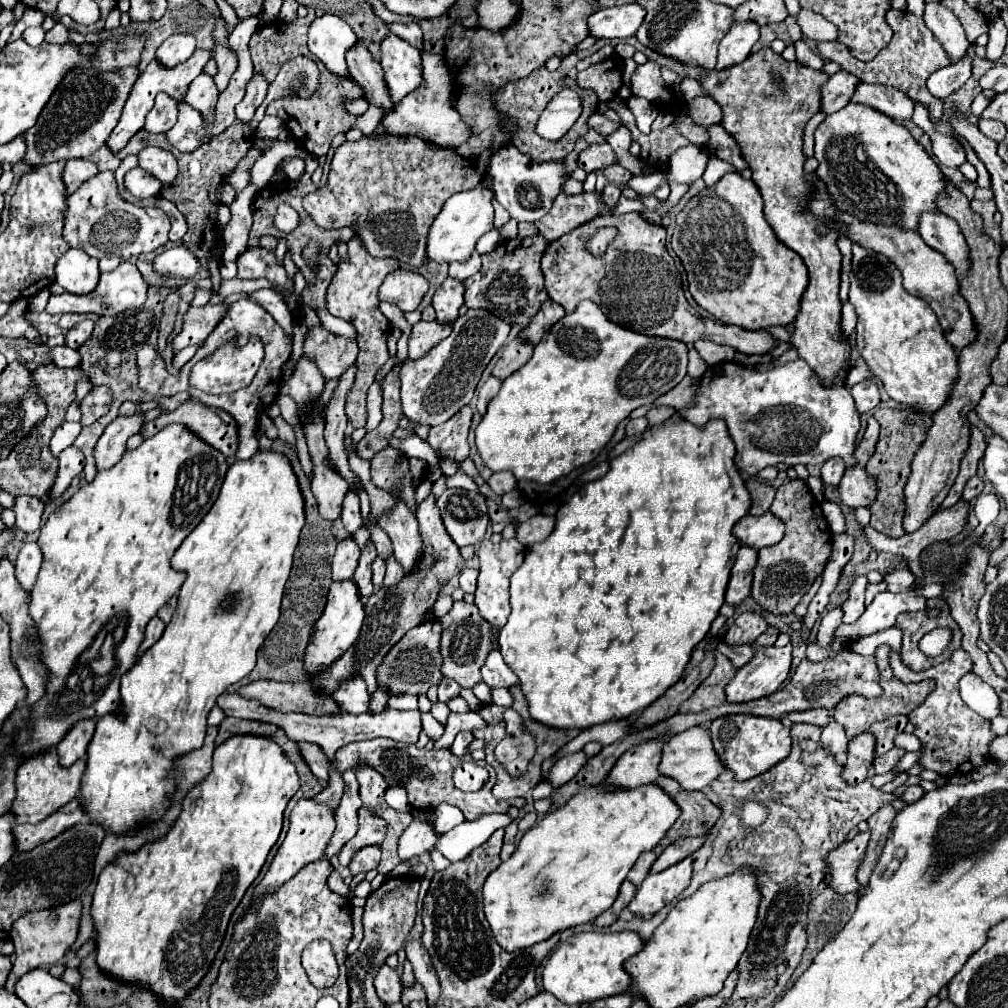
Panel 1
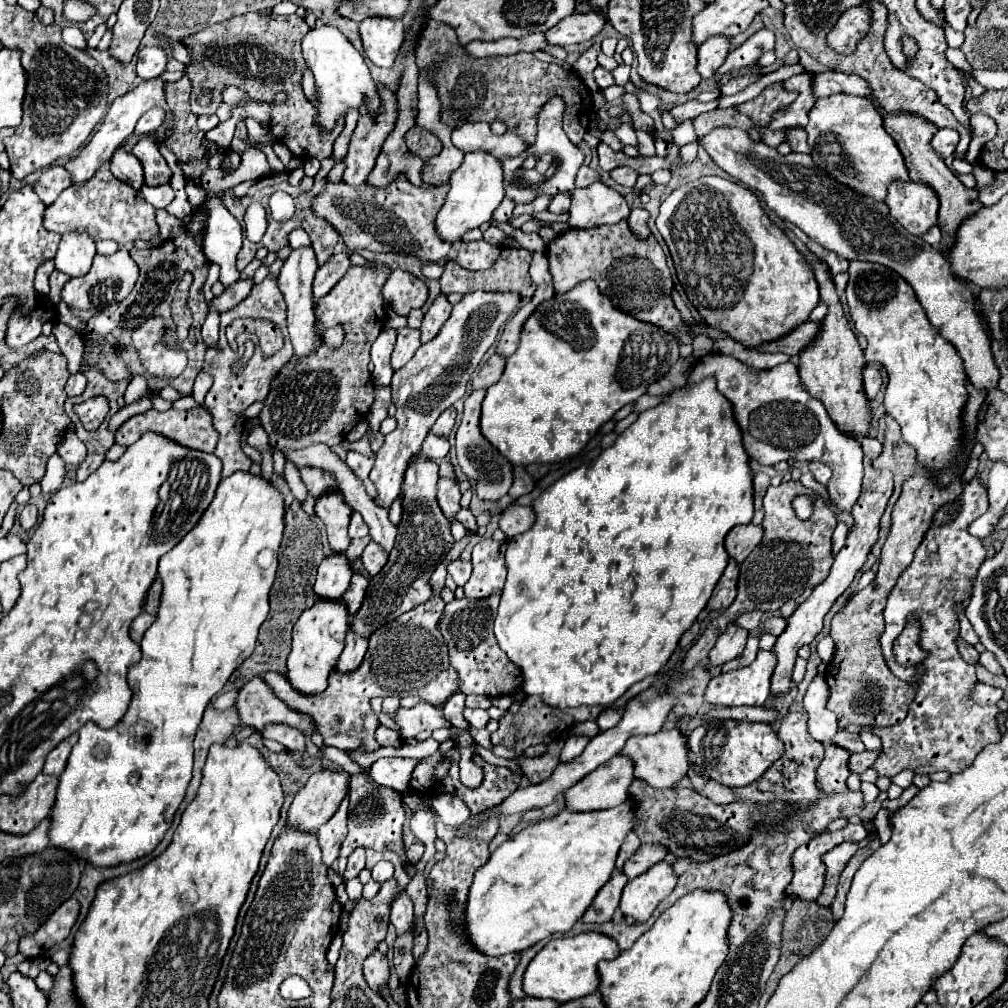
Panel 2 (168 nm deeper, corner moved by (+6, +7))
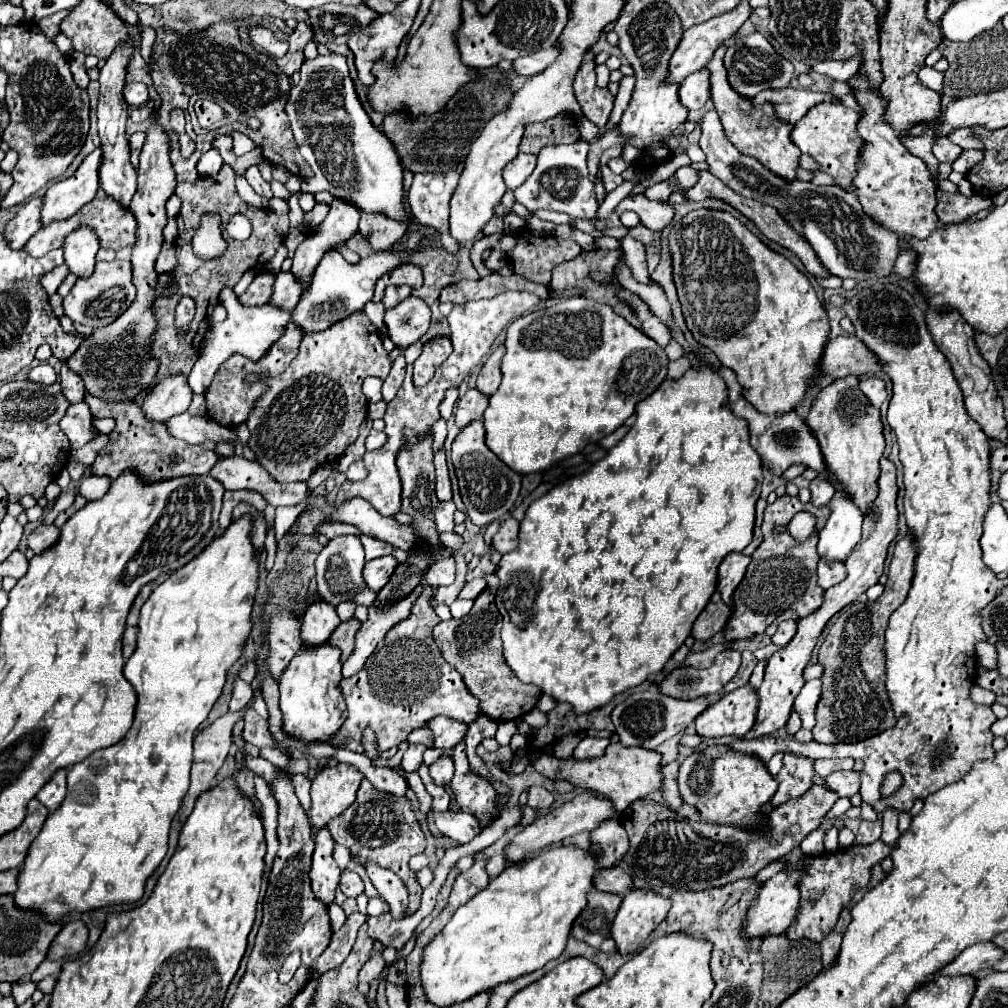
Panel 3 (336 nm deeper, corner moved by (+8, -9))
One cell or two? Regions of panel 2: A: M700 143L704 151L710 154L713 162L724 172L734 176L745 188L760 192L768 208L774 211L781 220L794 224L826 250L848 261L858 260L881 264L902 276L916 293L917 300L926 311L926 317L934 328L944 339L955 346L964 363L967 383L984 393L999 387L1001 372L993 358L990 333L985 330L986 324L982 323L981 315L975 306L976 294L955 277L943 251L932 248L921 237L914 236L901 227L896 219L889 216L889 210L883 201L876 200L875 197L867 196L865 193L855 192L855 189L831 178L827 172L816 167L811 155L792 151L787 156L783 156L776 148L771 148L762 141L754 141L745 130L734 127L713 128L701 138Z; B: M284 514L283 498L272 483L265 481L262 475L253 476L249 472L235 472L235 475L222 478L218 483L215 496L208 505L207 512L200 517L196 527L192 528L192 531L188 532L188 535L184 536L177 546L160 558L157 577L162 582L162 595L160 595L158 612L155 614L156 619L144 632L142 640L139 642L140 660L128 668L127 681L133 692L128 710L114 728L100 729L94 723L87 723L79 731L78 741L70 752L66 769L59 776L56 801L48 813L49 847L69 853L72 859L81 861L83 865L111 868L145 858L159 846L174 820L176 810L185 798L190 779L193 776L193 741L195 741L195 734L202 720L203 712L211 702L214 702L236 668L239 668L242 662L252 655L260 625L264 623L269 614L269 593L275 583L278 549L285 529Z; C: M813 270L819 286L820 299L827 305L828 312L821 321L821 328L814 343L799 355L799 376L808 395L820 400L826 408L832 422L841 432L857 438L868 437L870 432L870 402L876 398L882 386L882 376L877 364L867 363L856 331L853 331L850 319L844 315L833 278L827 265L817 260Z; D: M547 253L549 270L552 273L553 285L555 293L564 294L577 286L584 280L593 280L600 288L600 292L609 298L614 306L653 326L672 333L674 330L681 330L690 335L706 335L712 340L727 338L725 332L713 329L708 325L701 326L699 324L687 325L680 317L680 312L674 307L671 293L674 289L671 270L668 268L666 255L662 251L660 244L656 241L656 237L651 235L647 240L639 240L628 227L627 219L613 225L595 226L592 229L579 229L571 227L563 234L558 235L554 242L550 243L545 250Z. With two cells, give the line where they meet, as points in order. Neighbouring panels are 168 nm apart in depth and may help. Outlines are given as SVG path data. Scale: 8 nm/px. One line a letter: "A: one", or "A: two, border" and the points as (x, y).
A: one
B: one
C: two, border (867, 363), (862, 371), (862, 382), (863, 391), (869, 400)
D: one

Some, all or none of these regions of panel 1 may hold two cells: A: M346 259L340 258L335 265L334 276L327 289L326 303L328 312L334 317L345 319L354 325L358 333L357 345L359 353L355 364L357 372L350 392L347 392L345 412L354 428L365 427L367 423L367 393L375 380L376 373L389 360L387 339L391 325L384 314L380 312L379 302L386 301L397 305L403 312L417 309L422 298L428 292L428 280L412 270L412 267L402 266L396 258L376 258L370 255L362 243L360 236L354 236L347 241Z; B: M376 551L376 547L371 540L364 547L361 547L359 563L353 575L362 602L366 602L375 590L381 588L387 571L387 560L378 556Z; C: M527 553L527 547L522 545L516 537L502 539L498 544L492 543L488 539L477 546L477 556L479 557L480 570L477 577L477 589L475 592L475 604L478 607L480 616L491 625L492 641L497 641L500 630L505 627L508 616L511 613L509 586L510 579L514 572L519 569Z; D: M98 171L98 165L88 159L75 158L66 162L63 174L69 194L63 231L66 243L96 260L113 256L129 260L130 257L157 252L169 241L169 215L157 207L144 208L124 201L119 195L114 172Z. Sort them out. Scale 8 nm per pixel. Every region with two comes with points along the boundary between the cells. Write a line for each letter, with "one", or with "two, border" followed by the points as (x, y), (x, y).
A: two, border (402, 266), (392, 270), (383, 279), (377, 292), (377, 299), (379, 301)
B: two, border (377, 556), (371, 562), (371, 583), (375, 589)
C: one
D: two, border (98, 173), (90, 176), (69, 194)

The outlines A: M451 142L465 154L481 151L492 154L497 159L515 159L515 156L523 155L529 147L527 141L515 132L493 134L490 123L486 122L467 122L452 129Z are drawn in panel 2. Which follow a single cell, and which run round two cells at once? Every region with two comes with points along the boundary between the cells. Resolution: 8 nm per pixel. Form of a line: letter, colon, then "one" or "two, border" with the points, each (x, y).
A: one

